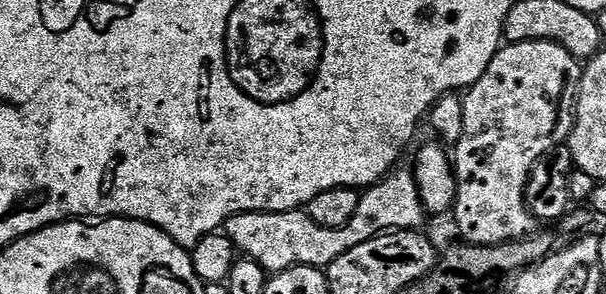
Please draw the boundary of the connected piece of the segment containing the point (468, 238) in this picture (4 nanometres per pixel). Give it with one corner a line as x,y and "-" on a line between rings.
511,42
499,49
484,76
465,91
462,131
452,146
456,183
452,219
463,243
495,246
535,233
536,219
526,207
528,176
544,152
563,145
574,131
574,112
578,108
578,85
582,82
583,69
583,63
574,58
568,48
555,42

